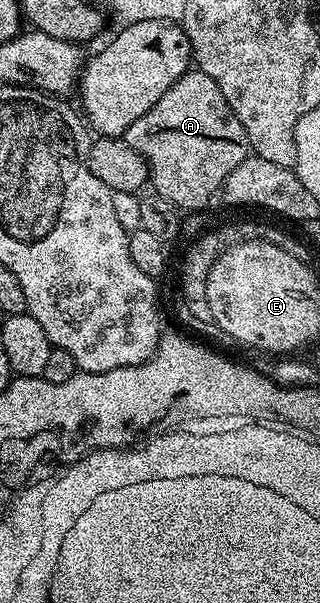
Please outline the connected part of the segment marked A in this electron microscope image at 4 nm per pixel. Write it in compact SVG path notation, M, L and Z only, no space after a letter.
M189 69L181 79L174 81L174 85L170 85L170 89L166 89L166 93L162 93L162 97L158 97L158 101L154 101L154 105L150 109L146 109L146 113L142 113L142 117L138 117L138 121L134 121L134 125L130 125L130 129L126 129L122 137L130 145L130 149L134 149L148 163L151 190L166 201L170 201L184 213L206 206L212 195L214 197L219 192L226 177L230 177L230 173L234 173L234 169L238 169L238 165L242 165L242 161L247 159L250 154L246 129L242 129L242 121L238 121L238 117L234 117L234 109L230 109L230 105L226 105L226 97L222 97L222 89L218 89L218 85L214 85L214 81L210 81L210 77L206 77L206 73L202 73L198 69Z

